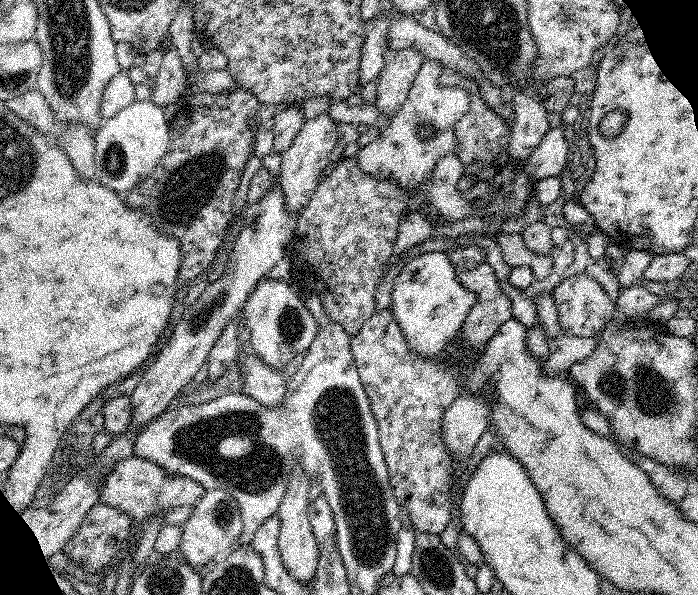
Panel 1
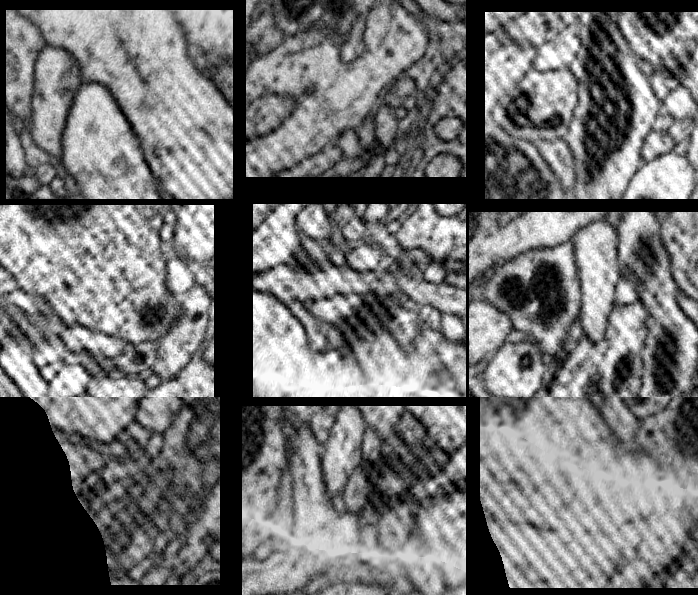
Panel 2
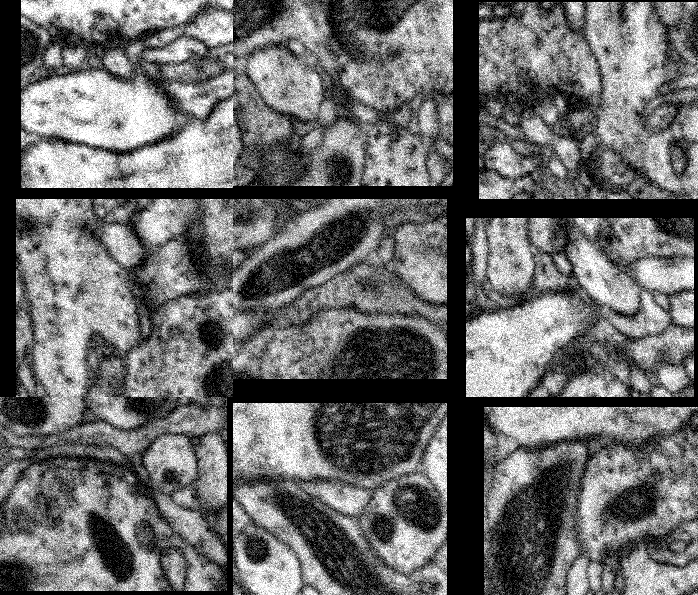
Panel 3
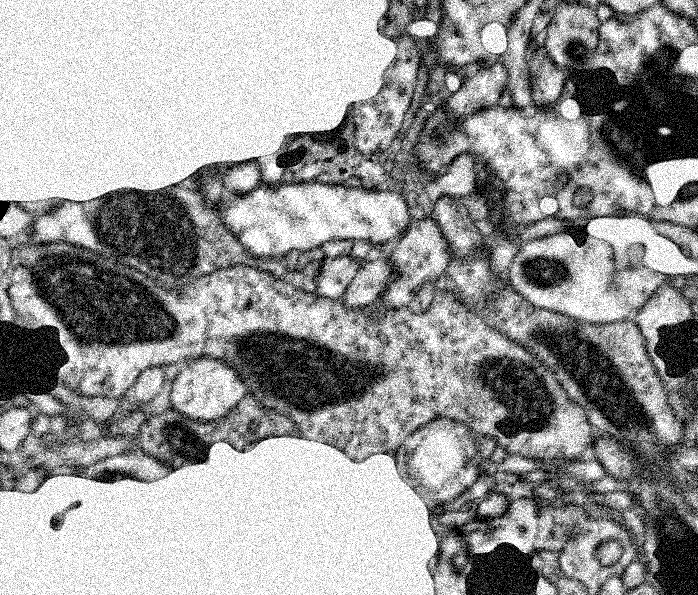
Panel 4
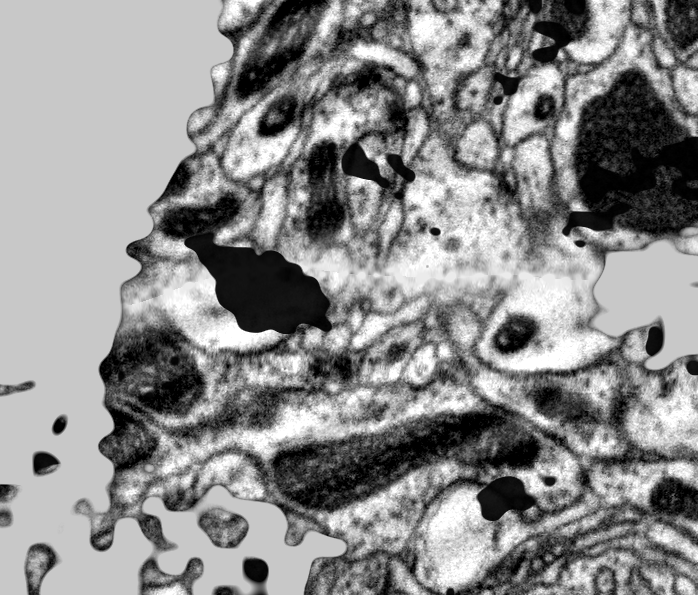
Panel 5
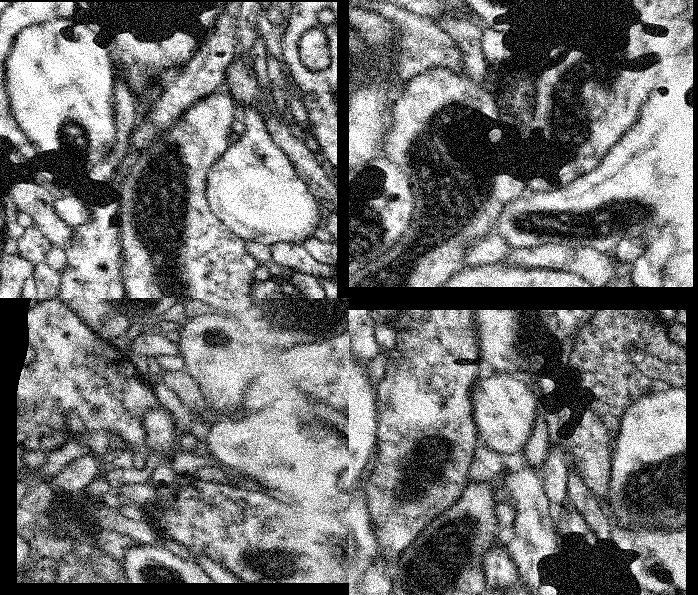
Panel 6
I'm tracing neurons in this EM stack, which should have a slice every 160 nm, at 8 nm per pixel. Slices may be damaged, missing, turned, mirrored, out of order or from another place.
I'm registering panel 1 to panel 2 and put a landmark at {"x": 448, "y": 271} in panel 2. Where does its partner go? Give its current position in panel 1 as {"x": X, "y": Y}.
{"x": 617, "y": 241}

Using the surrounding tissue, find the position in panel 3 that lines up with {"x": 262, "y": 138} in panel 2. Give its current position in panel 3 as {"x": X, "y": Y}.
{"x": 647, "y": 61}

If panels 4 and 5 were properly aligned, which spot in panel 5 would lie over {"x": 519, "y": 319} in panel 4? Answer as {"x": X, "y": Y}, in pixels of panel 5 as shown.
{"x": 515, "y": 384}

